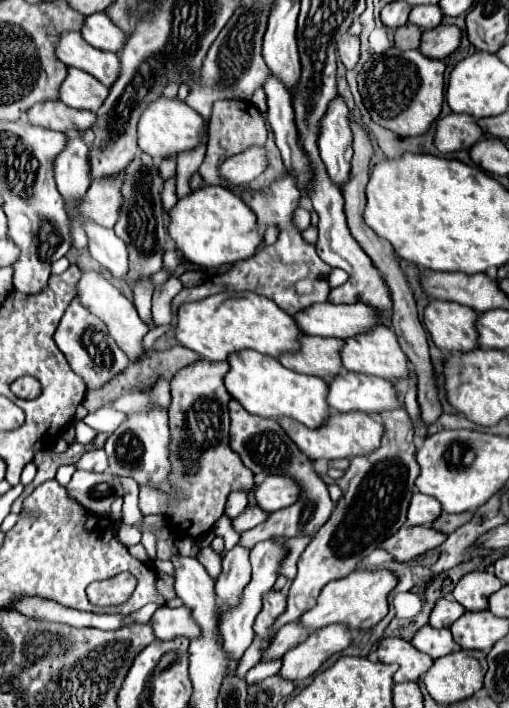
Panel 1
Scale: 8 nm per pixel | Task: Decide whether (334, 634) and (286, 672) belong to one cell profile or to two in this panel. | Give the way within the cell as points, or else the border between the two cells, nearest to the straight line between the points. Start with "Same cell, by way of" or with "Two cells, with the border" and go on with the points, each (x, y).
Same cell, by way of (302, 658)

